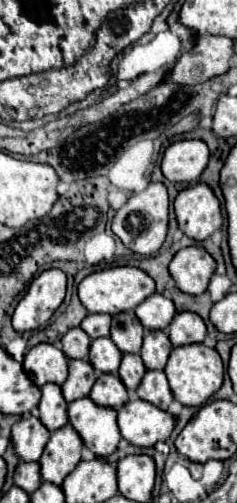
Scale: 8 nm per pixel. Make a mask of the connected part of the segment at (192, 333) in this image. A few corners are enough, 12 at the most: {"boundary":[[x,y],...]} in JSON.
{"boundary":[[189,311],[175,315],[167,329],[173,347],[201,343],[203,319]]}

